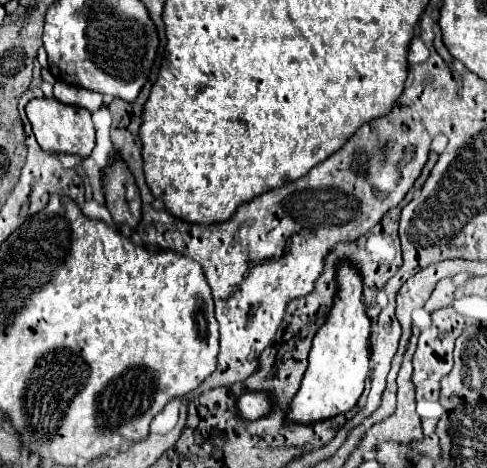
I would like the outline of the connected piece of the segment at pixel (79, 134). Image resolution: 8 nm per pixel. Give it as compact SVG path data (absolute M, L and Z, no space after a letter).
M34 98L26 104L26 116L44 152L78 154L80 158L88 158L90 152L94 150L94 122L86 108L70 106L56 98Z

